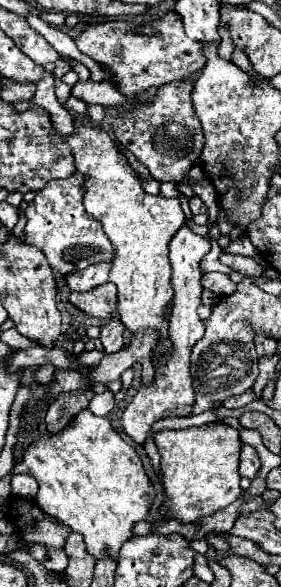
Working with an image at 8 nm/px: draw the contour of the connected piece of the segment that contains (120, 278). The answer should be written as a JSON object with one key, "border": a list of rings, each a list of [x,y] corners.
{"border":[[[73,121],[73,127],[75,131],[69,135],[61,135],[53,127],[53,135],[61,137],[61,141],[73,151],[75,169],[85,177],[83,205],[87,213],[103,225],[103,231],[113,245],[109,281],[119,289],[117,313],[131,335],[145,329],[157,329],[159,341],[151,351],[151,361],[159,363],[161,357],[173,351],[167,329],[173,299],[169,281],[169,241],[185,223],[185,213],[179,199],[165,199],[161,195],[147,195],[143,191],[137,173],[103,127],[83,125],[79,121]]]}

